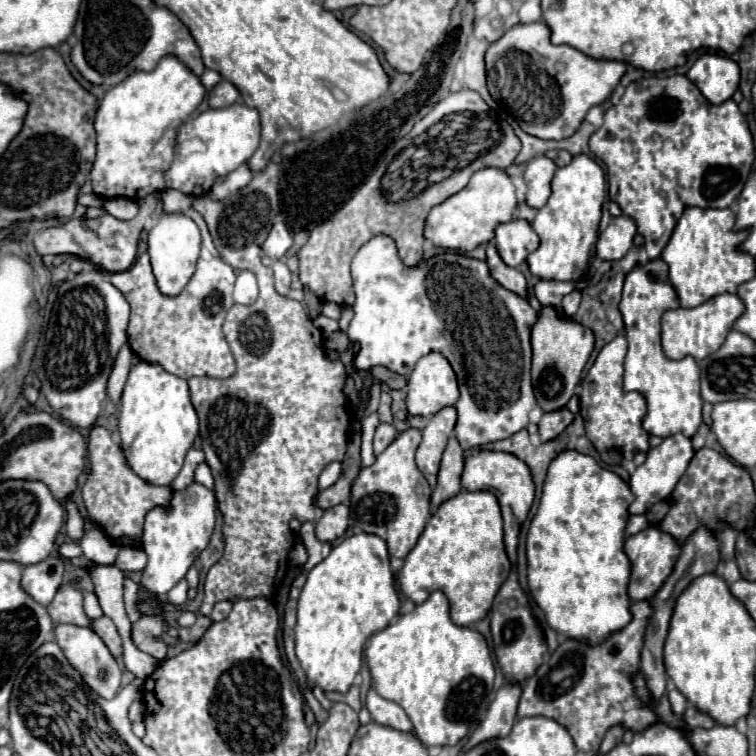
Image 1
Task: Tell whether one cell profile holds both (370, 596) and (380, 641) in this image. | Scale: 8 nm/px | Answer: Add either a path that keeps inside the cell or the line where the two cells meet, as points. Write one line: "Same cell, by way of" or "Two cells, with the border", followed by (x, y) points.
Two cells, with the border (364, 662), (364, 645), (366, 645), (367, 638), (371, 634), (387, 628), (400, 615)

